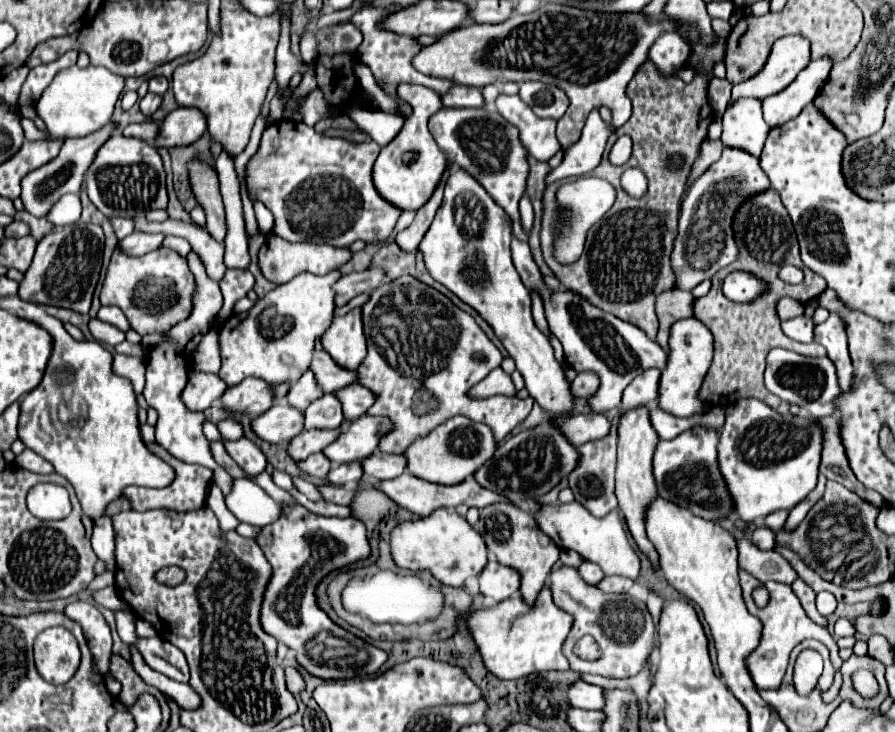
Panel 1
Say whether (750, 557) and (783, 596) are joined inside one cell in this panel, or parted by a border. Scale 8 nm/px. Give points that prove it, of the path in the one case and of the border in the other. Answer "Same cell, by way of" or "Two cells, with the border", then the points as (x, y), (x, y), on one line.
Two cells, with the border (767, 585), (770, 581), (782, 583), (782, 585), (791, 585)

